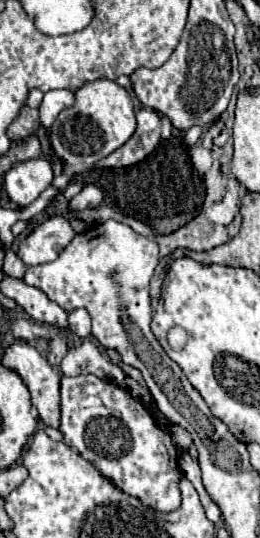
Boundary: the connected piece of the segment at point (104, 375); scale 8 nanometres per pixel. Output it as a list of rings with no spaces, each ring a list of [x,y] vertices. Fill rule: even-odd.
[[[81,341],[79,345],[71,347],[69,353],[61,361],[63,375],[81,375],[93,373],[99,379],[107,379],[113,383],[123,383],[123,371],[119,365],[113,365],[101,349],[93,341]]]

